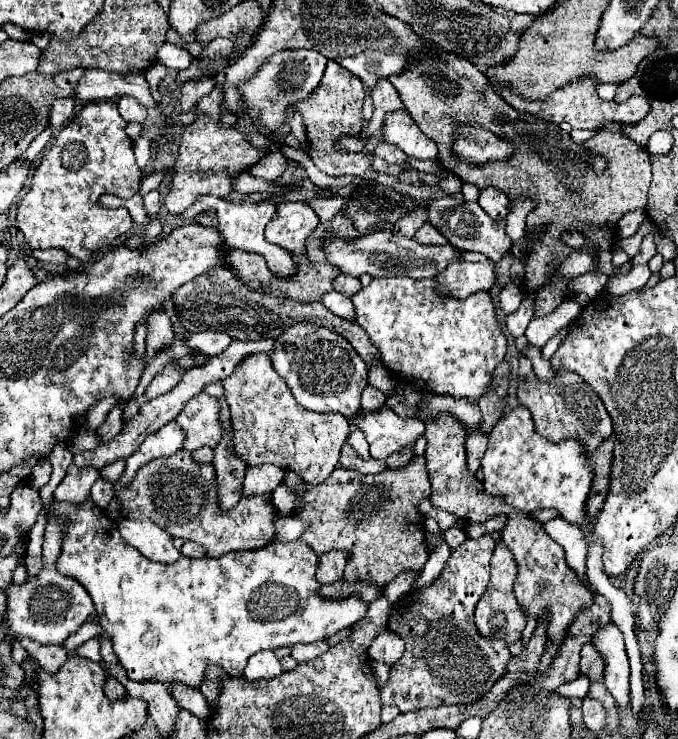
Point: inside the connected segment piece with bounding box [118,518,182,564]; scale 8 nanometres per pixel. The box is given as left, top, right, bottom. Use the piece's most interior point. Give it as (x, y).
(151, 540)

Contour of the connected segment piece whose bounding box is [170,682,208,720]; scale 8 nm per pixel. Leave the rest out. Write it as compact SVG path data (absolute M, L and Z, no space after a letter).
M174 682L172 684L172 698L176 700L178 708L188 710L190 714L206 720L208 718L208 706L206 706L206 698L202 696L202 692L198 688L188 688L182 682Z

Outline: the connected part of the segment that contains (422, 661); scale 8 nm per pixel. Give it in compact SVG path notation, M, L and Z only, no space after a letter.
M490 534L466 540L450 552L444 570L428 588L410 590L392 606L388 630L406 640L408 648L390 668L388 682L380 690L384 704L394 704L400 712L442 704L472 704L502 678L510 660L506 642L486 640L474 626L474 606L488 586L494 546Z

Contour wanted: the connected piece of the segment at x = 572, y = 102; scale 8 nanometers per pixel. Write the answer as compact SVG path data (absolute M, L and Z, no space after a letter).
M582 76L582 78L576 78L574 82L568 82L564 84L562 88L554 90L546 100L526 100L522 94L514 92L512 88L498 88L498 94L516 110L520 112L530 112L546 122L568 122L572 128L584 128L584 130L598 130L602 128L604 124L608 122L618 122L618 124L636 124L640 122L648 110L650 110L650 104L648 100L644 98L628 98L626 102L618 104L618 102L606 102L606 100L600 100L598 94L596 94L596 88L598 88L600 82L596 82L594 76Z

